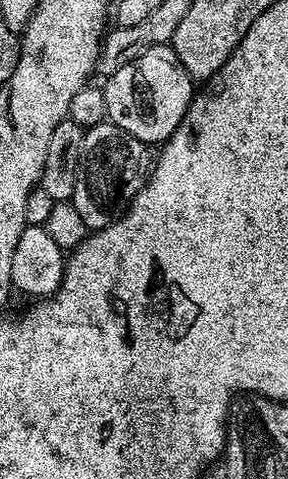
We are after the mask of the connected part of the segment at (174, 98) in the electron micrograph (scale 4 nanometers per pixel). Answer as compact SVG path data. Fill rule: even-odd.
M156 44L154 48L134 56L131 62L110 74L103 87L108 119L150 146L164 145L171 134L175 134L195 95L193 77L187 74L169 44Z

